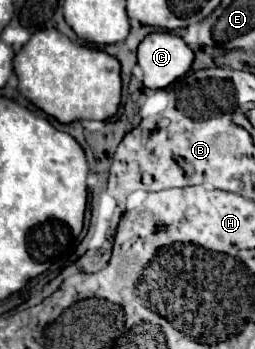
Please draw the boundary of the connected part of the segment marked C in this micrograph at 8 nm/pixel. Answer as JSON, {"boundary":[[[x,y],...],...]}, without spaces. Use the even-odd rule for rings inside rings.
{"boundary":[[[151,32],[139,44],[139,66],[147,88],[167,88],[173,80],[187,74],[193,64],[191,48],[171,32]]]}

